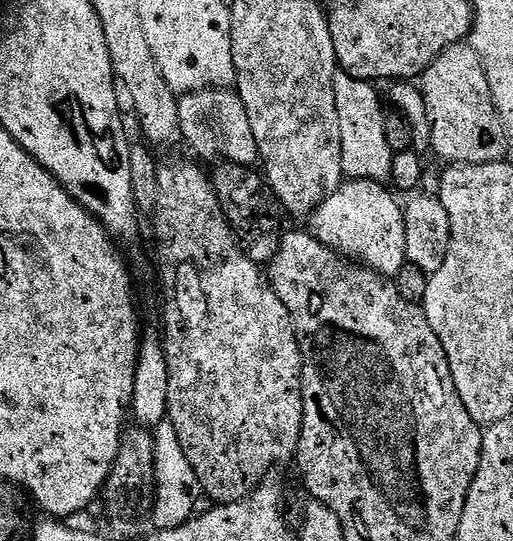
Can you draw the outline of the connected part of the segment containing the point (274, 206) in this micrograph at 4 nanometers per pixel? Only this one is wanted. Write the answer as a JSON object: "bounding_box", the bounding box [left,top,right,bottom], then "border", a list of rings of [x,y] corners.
{"bounding_box":[209,161,285,265],"border":[[[222,161],[216,162],[214,167],[215,172],[212,170],[209,178],[240,249],[245,253],[245,257],[249,257],[249,261],[260,265],[270,264],[285,230],[285,212],[279,206],[279,198],[258,170]]]}

